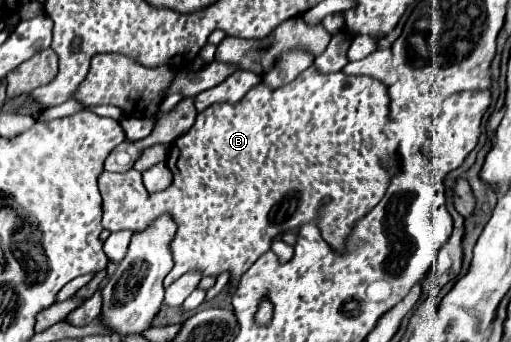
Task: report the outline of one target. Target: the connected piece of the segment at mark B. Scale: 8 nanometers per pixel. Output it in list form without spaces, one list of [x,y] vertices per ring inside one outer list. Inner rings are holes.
[[[311,65],[293,83],[283,85],[283,91],[259,85],[237,105],[217,103],[199,113],[191,131],[171,145],[169,169],[173,173],[173,183],[163,193],[147,193],[141,173],[135,169],[125,173],[101,173],[99,191],[103,195],[103,227],[109,231],[143,231],[159,215],[171,213],[177,223],[177,235],[171,243],[175,267],[163,283],[171,285],[183,273],[193,269],[203,271],[203,275],[231,271],[233,293],[239,277],[271,249],[275,237],[291,229],[295,231],[311,219],[317,219],[325,241],[337,253],[345,253],[347,235],[351,235],[355,223],[383,199],[389,187],[391,175],[383,169],[383,161],[397,153],[399,139],[395,131],[397,123],[389,119],[389,95],[383,83],[361,75],[323,75]],[[323,197],[331,197],[331,201],[321,209]]]

